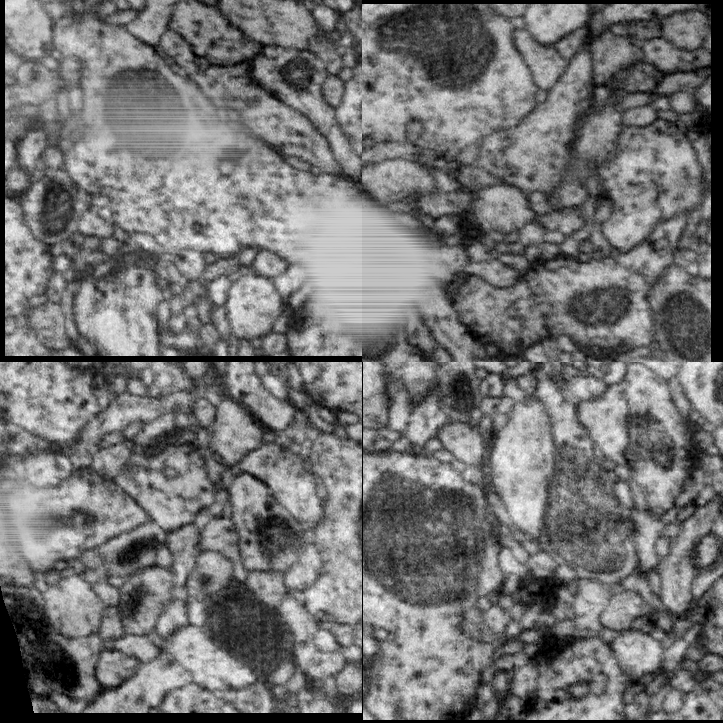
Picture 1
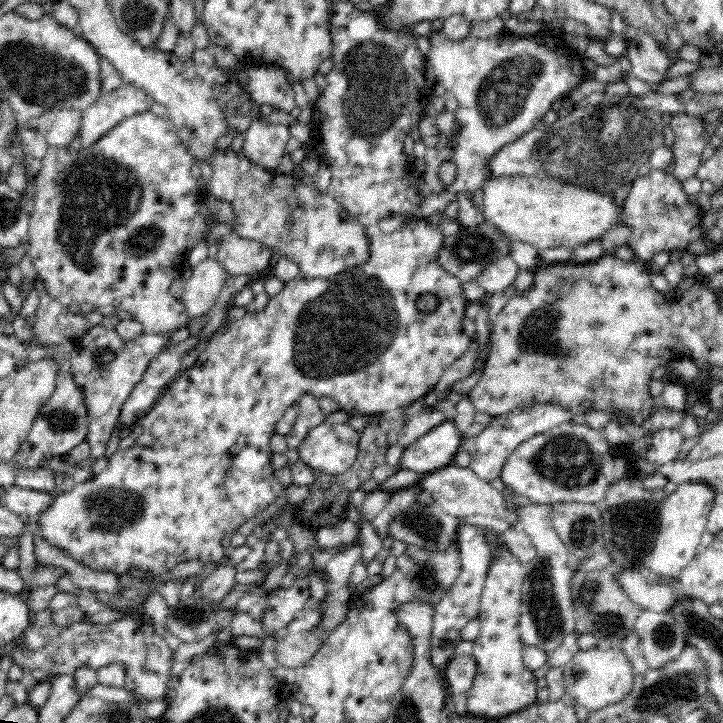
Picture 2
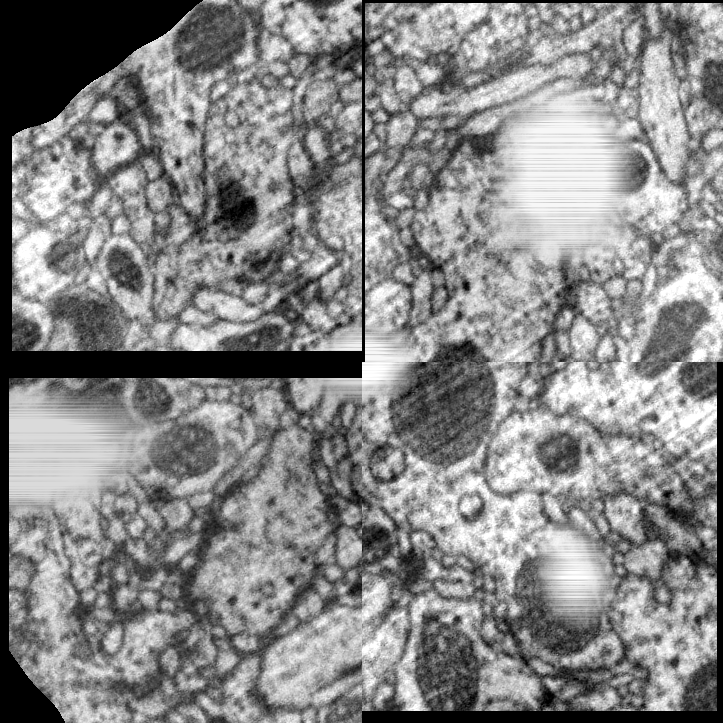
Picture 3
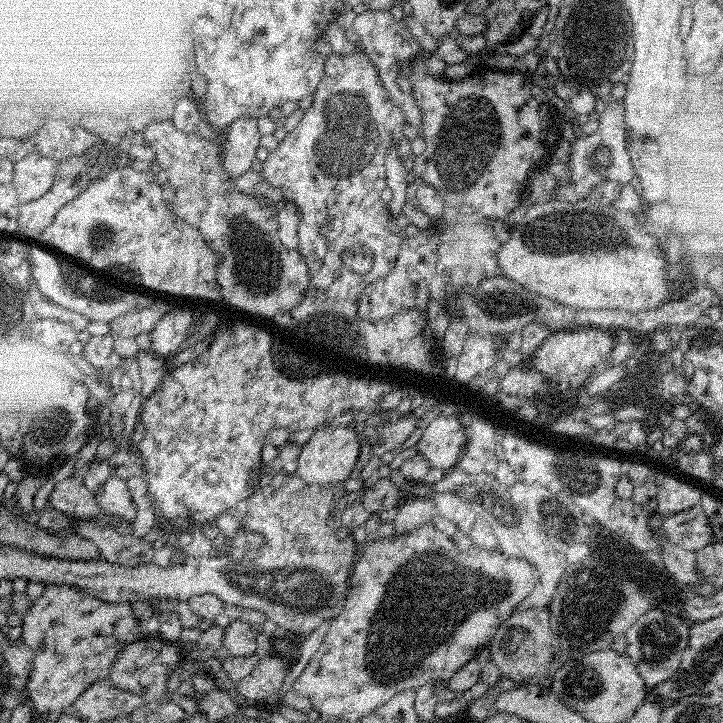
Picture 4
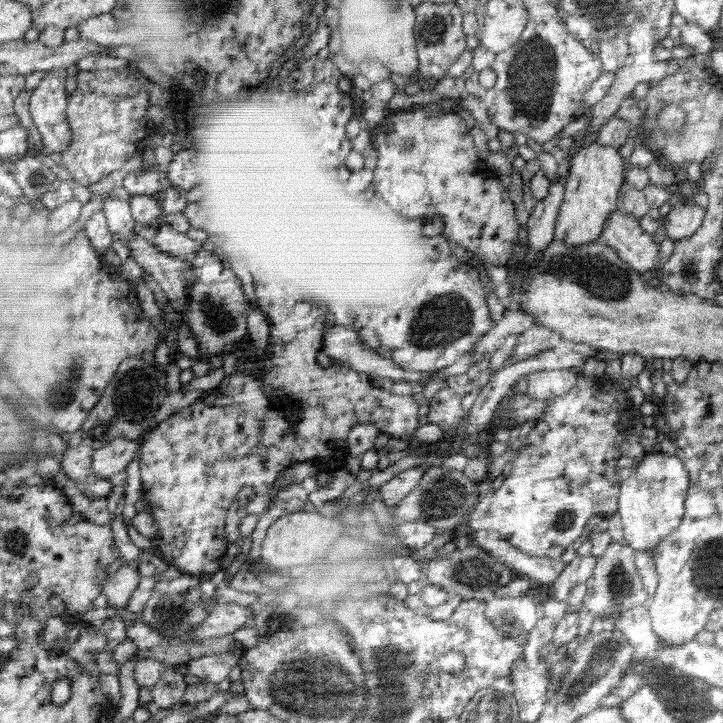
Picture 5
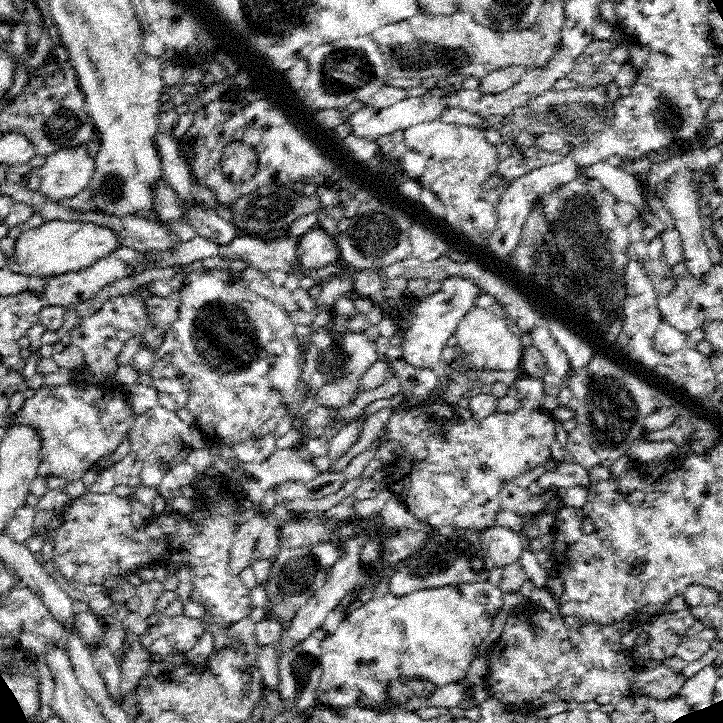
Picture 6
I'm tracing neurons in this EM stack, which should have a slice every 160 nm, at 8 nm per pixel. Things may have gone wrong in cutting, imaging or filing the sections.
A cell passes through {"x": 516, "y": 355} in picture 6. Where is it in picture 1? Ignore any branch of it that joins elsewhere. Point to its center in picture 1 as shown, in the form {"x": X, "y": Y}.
{"x": 253, "y": 306}

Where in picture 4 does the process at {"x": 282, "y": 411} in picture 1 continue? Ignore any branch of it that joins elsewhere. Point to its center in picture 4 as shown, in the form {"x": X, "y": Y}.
{"x": 445, "y": 442}

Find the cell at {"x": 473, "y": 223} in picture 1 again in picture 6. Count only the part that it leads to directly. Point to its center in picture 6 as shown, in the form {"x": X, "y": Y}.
{"x": 180, "y": 633}

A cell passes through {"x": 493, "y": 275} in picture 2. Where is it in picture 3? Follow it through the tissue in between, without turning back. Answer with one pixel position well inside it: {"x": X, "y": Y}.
{"x": 351, "y": 549}

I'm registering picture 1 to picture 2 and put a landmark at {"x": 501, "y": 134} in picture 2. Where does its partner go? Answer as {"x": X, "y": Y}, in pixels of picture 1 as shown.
{"x": 585, "y": 428}

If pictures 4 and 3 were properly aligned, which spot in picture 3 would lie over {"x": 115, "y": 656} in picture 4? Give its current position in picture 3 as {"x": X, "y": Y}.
{"x": 441, "y": 34}

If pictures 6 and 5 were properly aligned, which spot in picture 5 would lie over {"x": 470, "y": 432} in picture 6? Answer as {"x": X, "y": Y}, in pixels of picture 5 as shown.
{"x": 226, "y": 489}

